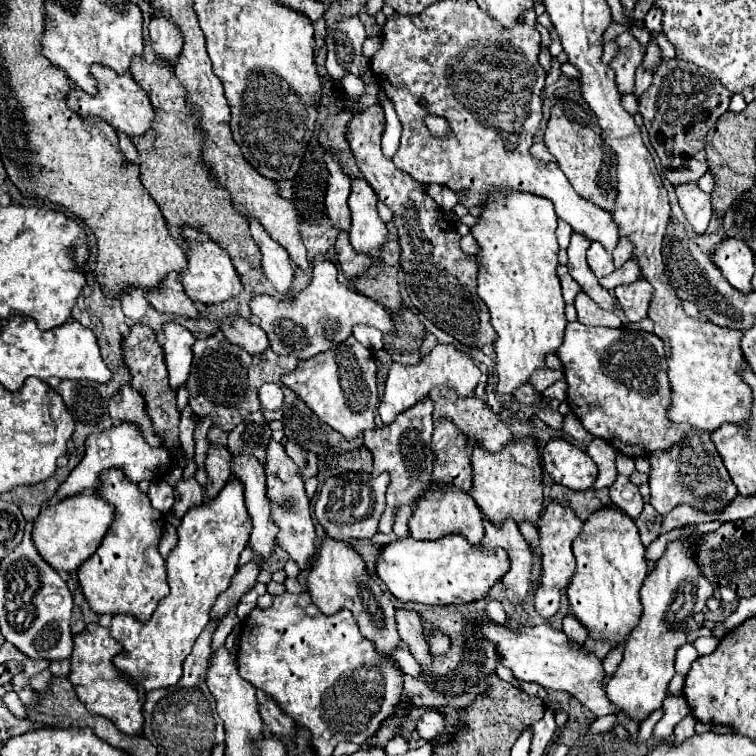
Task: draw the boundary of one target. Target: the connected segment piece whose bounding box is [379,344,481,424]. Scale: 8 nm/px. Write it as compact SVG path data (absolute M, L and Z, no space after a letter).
M437 344L429 356L425 356L417 366L401 366L393 364L387 376L385 394L379 406L379 416L383 424L391 424L399 412L405 412L407 408L415 406L419 400L425 400L433 388L451 388L459 396L471 396L477 388L477 382L481 378L481 370L471 360L471 356L459 352L451 344Z

